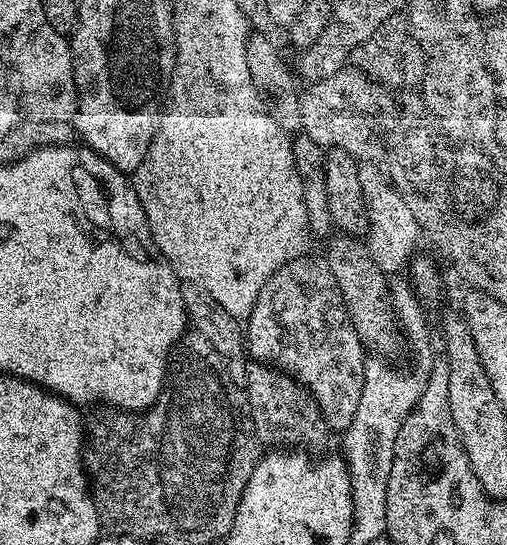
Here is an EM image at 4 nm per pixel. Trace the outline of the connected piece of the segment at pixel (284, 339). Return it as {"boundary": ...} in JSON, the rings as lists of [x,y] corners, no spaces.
{"boundary":[[[306,253],[284,263],[263,285],[253,311],[247,316],[243,335],[247,340],[248,354],[252,358],[254,355],[258,364],[276,367],[278,371],[294,376],[297,382],[308,388],[330,428],[350,427],[355,409],[359,409],[359,397],[363,393],[367,351],[361,346],[361,339],[349,320],[345,299],[339,293],[331,265],[327,265],[324,257]]]}

